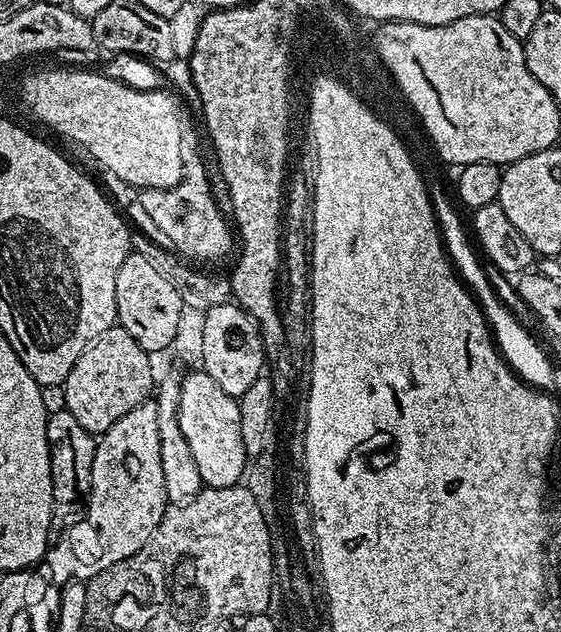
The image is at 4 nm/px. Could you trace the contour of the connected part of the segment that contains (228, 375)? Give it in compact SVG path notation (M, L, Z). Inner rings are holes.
M232 301L219 304L204 311L202 352L200 365L205 373L223 388L232 398L240 399L255 380L262 377L266 369L265 339L261 336L261 327L243 307ZM202 362L202 363L201 363Z

